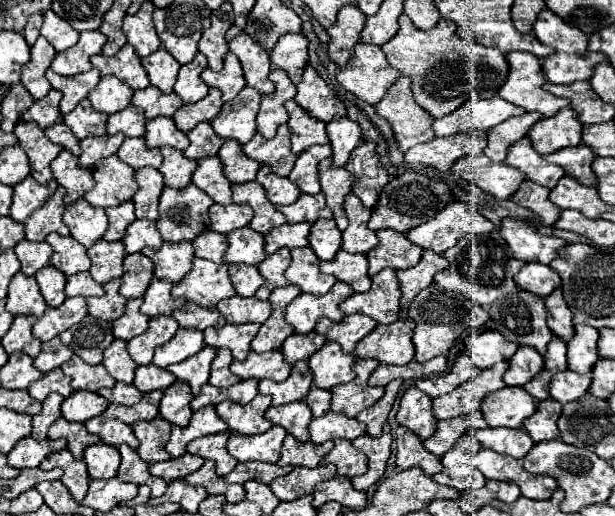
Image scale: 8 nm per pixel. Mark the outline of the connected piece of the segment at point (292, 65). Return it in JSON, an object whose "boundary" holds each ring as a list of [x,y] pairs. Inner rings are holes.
{"boundary":[[[302,33],[280,37],[276,47],[270,53],[270,59],[272,59],[276,69],[286,71],[290,81],[294,85],[298,85],[300,79],[302,79],[302,71],[306,67],[306,61],[308,61],[308,41],[306,41],[306,37]]]}

